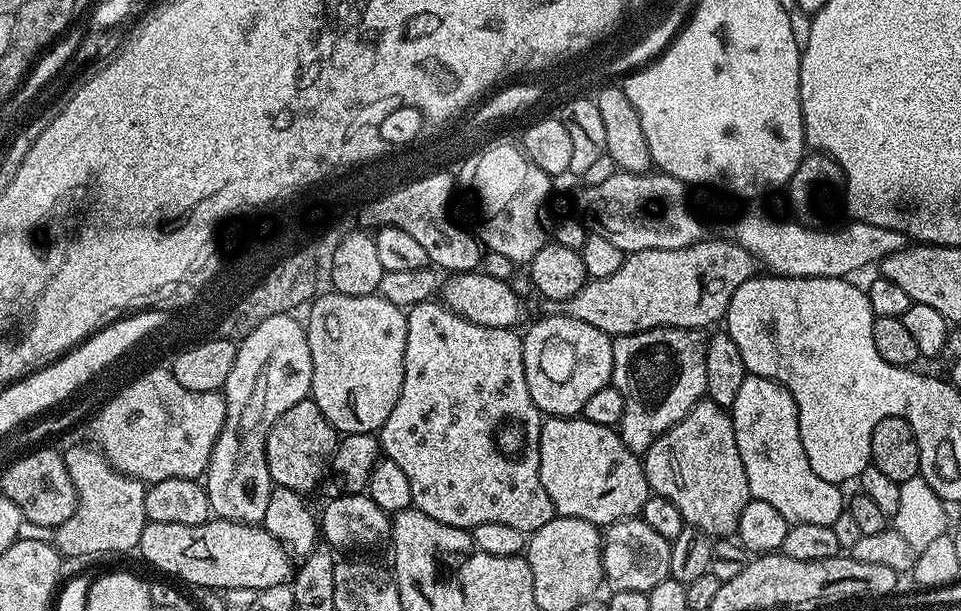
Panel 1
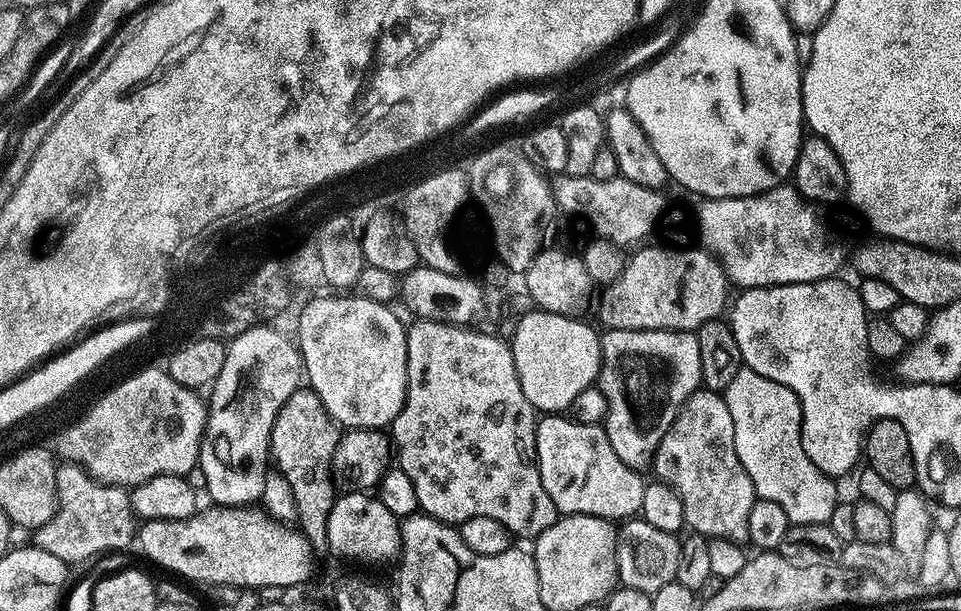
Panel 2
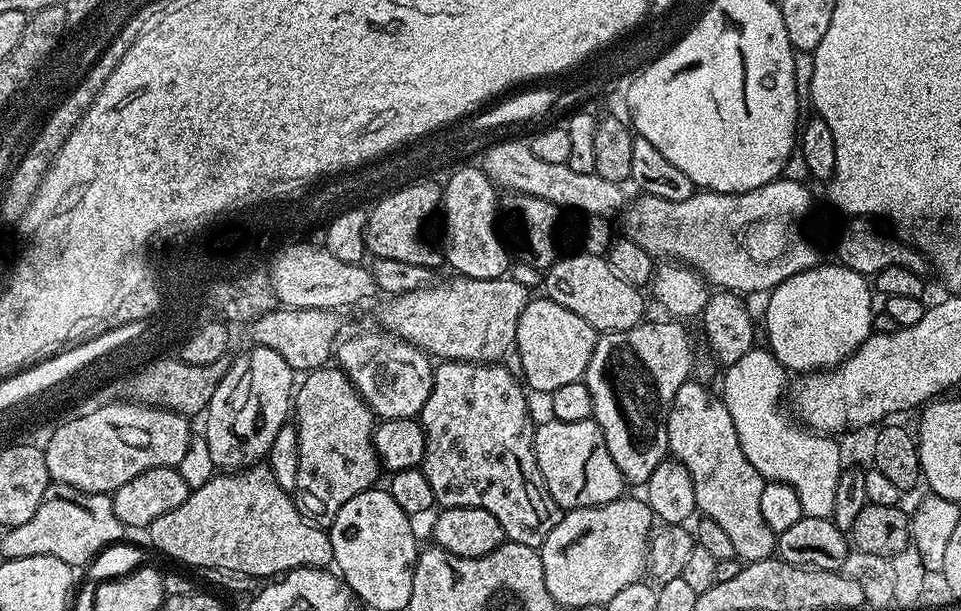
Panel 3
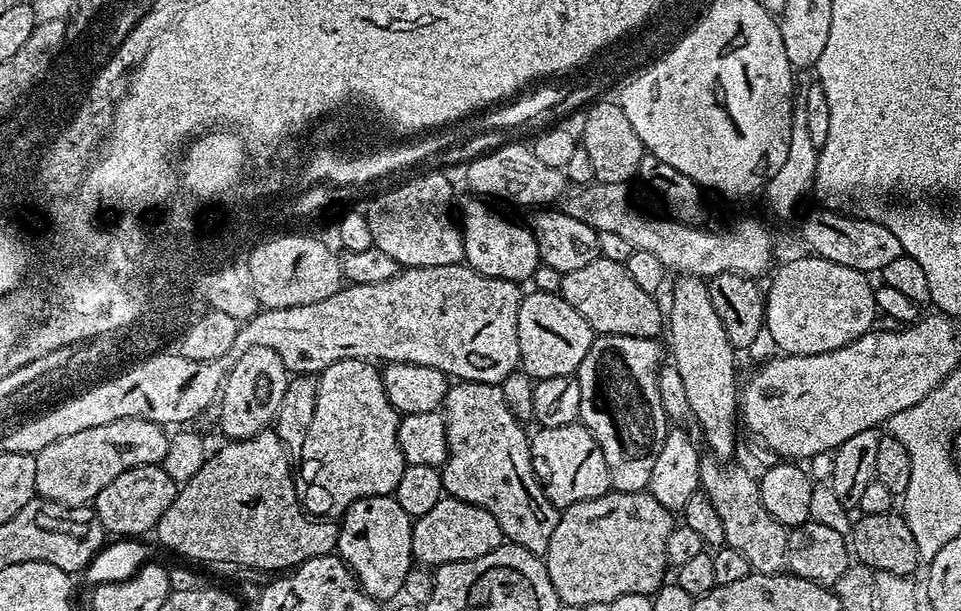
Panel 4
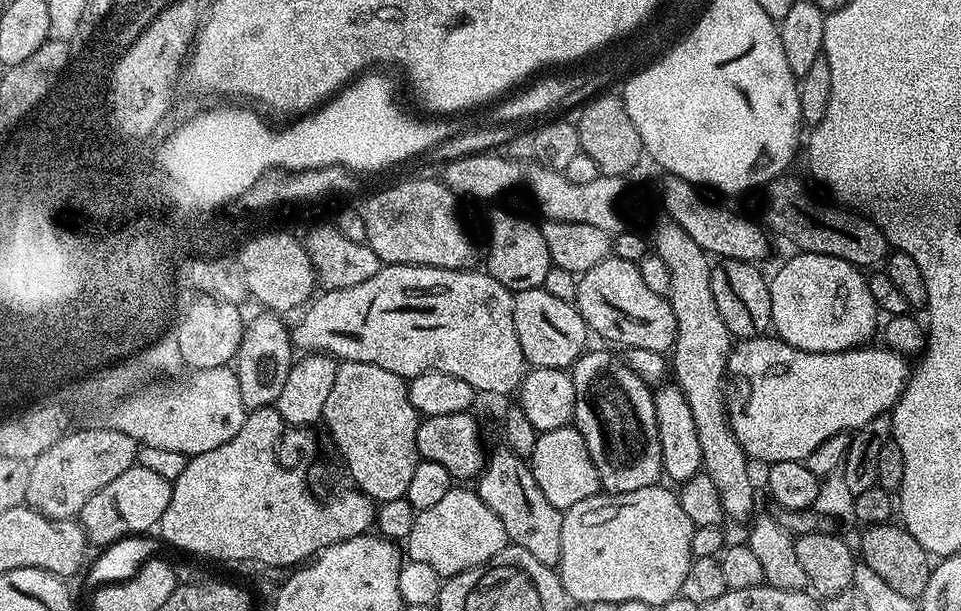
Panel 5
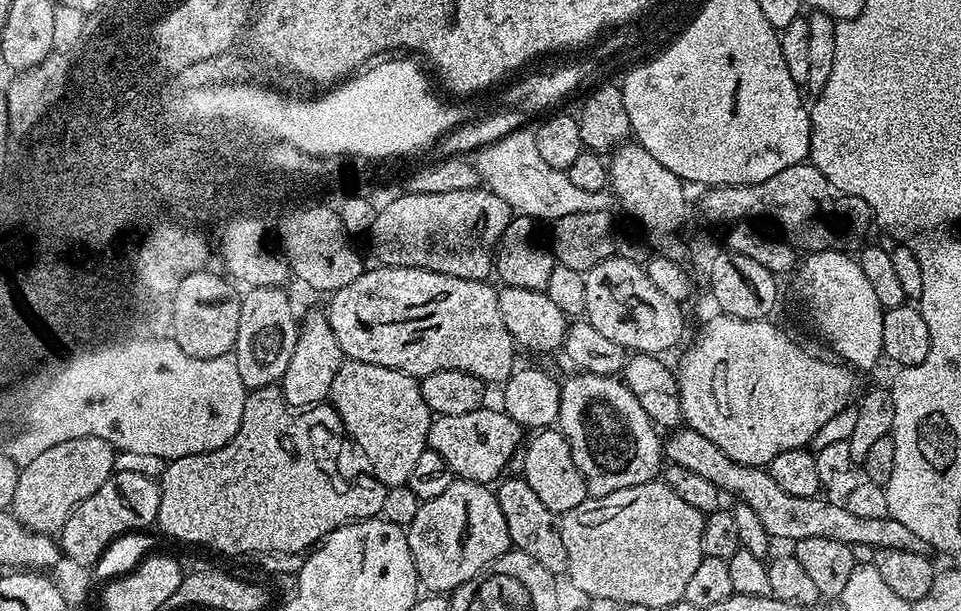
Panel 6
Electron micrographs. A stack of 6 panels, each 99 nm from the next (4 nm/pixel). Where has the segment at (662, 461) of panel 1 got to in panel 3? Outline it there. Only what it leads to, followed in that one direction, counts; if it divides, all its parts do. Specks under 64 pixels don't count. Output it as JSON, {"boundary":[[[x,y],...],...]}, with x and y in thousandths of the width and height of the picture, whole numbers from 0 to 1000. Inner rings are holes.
{"boundary":[[[717,619],[713,628],[706,632],[706,645],[701,645],[699,669],[695,673],[695,740],[710,756],[714,769],[718,769],[727,843],[734,851],[747,854],[771,918],[784,923],[800,915],[807,903],[809,872],[803,871],[801,861],[797,861],[797,848],[793,848],[793,802],[797,787],[773,743],[768,705],[764,704],[764,689],[750,650],[744,640],[741,643],[735,630],[727,628],[724,619]]]}

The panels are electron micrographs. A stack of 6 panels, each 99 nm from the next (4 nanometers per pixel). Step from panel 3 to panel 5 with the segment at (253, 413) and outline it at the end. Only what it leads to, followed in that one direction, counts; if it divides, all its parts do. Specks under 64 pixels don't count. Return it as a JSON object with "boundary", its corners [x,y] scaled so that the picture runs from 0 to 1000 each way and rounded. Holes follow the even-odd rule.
{"boundary":[[[282,507],[272,509],[272,517],[257,525],[250,571],[243,591],[246,617],[252,638],[252,658],[255,669],[278,668],[286,663],[293,632],[298,627],[298,612],[302,612],[306,594],[306,565],[301,538],[290,516]]]}

